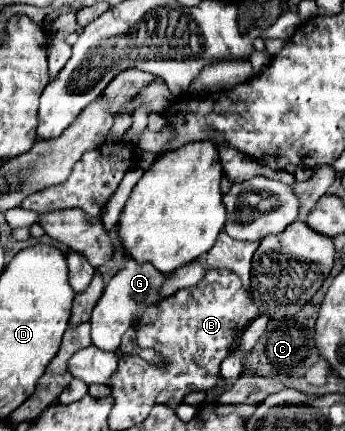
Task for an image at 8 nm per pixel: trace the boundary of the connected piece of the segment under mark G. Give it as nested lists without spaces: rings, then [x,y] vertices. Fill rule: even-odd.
[[[130,258],[126,262],[126,266],[112,276],[112,280],[104,288],[104,294],[100,296],[100,300],[92,312],[90,324],[92,324],[94,346],[98,346],[100,350],[116,352],[126,330],[138,324],[138,312],[148,306],[160,304],[160,300],[162,300],[160,288],[164,286],[166,280],[168,280],[168,274],[162,274],[150,262],[138,262],[138,260]]]

